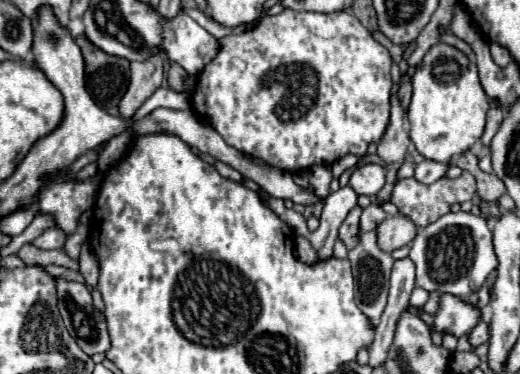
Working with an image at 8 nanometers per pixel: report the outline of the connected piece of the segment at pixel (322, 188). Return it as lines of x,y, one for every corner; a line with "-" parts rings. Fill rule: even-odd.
312,166
312,170
308,172
310,178
310,186
316,192
316,196
320,196
320,200
326,200
330,194
330,182
332,182
332,172
330,166

